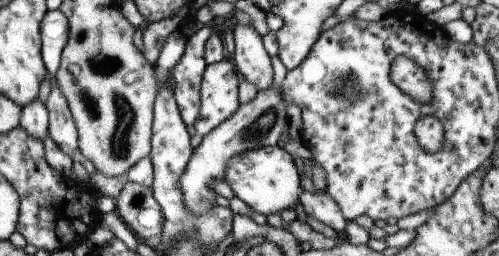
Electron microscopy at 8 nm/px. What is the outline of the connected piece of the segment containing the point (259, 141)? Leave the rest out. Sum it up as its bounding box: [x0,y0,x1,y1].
[180,83,288,216]

